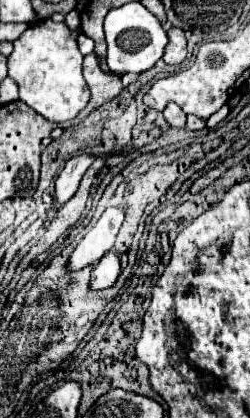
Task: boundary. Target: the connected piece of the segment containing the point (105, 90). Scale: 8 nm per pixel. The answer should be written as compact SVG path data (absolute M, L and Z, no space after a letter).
M93 53L84 57L82 71L88 87L93 87L93 91L91 91L89 105L81 111L81 115L77 115L77 119L73 121L73 125L81 123L91 111L95 111L97 107L101 107L103 103L109 103L123 89L121 87L121 77L113 75L113 73L101 71L99 63L97 63L97 57Z

